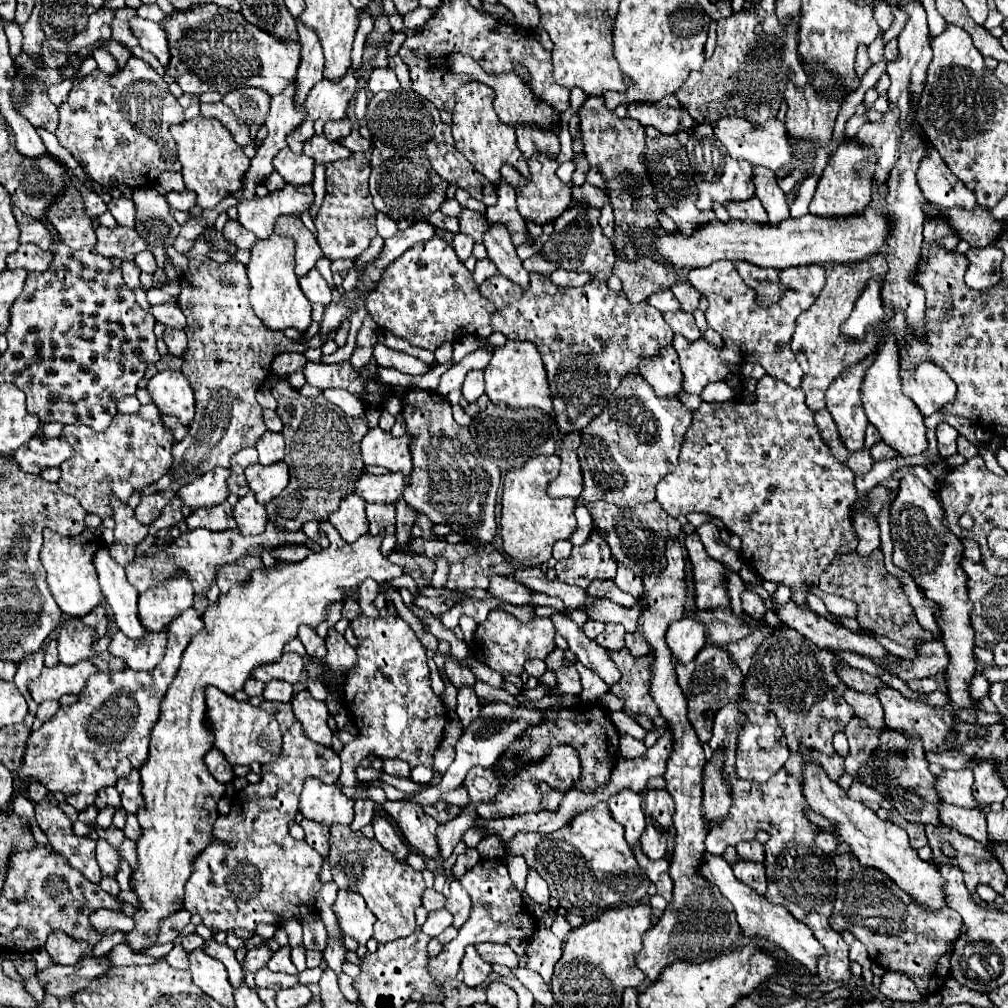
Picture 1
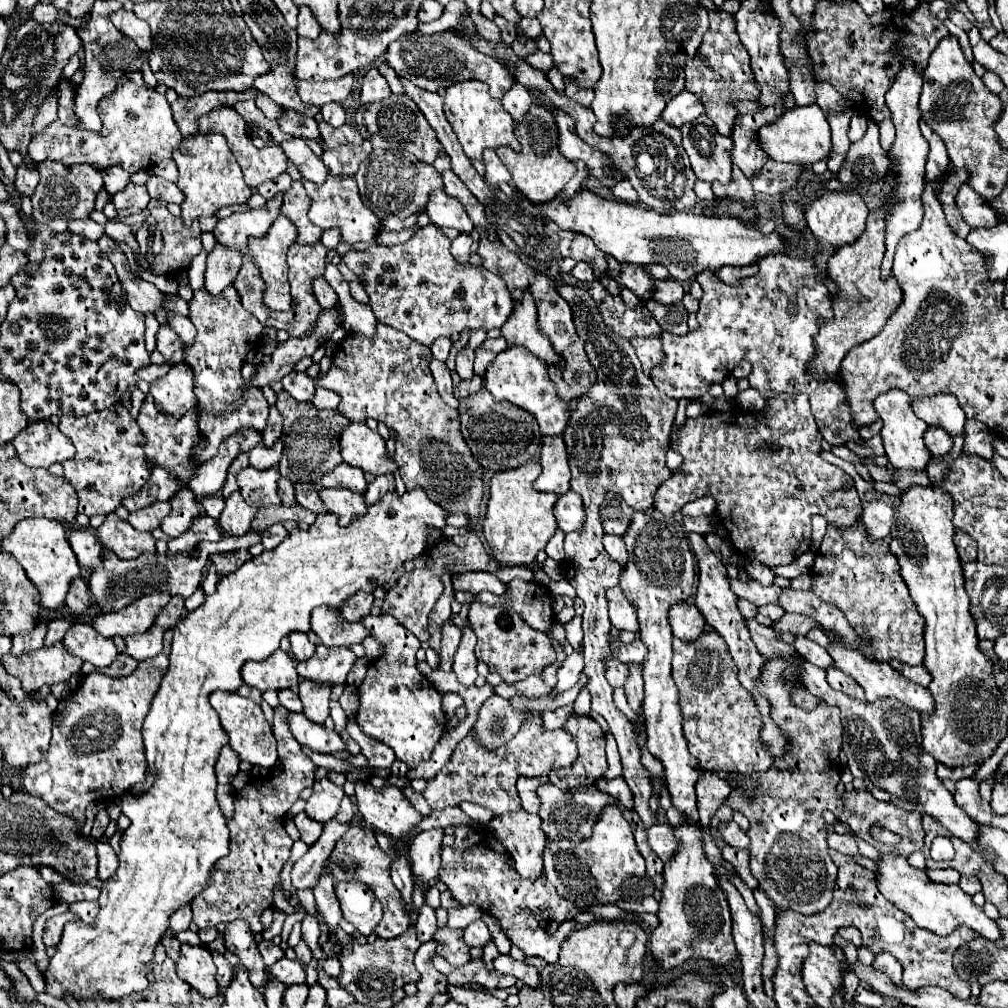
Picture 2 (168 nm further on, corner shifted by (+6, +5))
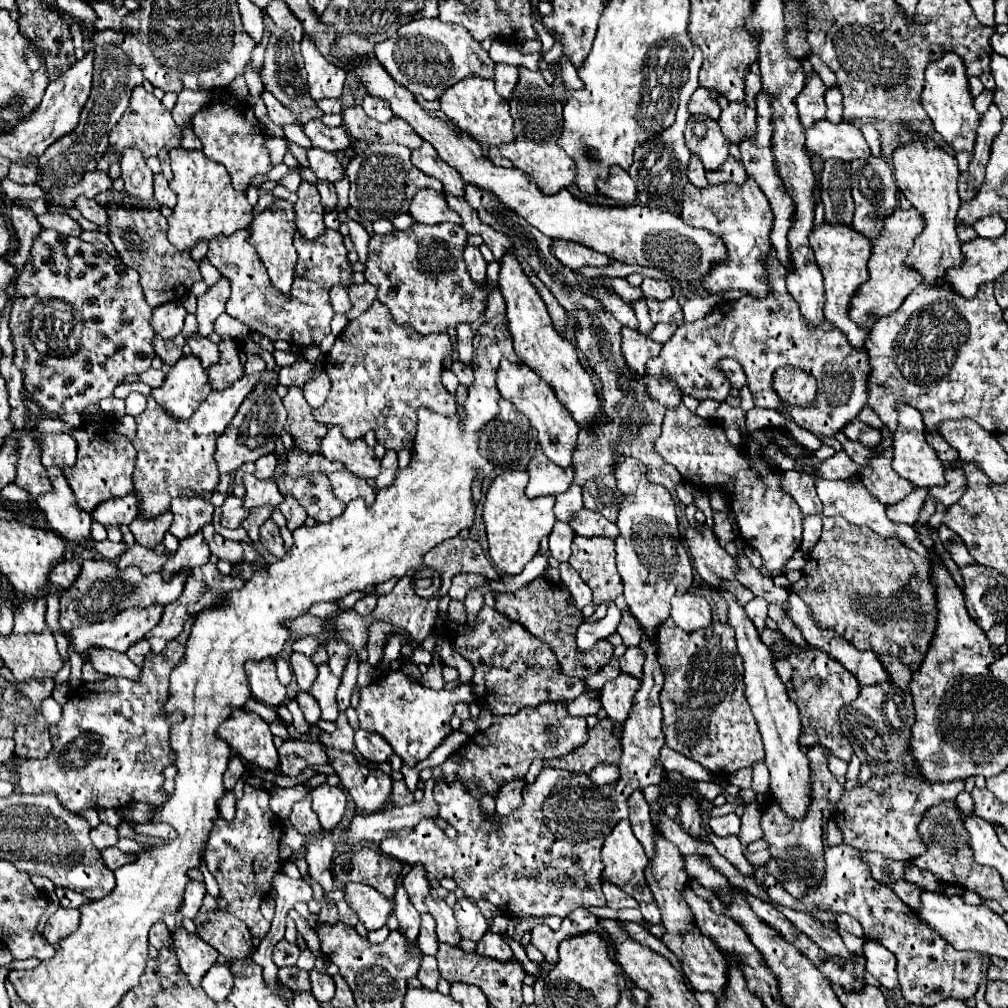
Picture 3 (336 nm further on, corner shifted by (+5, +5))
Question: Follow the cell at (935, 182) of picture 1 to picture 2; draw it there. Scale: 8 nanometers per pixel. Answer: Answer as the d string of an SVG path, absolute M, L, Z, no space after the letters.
M963 185L963 187L959 189L957 207L959 207L959 211L963 213L963 219L965 219L971 227L991 229L991 227L997 227L997 225L1001 223L1001 219L993 213L993 209L983 203L983 197L981 197L979 193L975 193L969 185Z

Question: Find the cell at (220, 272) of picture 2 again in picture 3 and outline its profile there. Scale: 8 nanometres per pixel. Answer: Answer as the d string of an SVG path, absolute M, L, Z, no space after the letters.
M220 277L212 287L208 287L208 291L202 297L198 297L196 319L200 335L208 337L214 331L214 319L220 313L224 313L228 297L230 297L230 281L226 277Z

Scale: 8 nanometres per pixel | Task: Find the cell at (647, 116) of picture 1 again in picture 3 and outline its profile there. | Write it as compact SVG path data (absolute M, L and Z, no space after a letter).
M698 87L694 91L694 95L690 97L690 101L688 101L688 113L692 113L692 115L696 115L696 113L708 115L710 119L718 119L720 117L718 103L710 97L708 89L704 89L704 87Z

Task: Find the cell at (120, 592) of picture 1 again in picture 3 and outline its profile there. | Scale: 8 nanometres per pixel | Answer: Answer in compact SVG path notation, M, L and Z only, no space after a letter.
M50 467L48 475L52 477L54 491L42 495L36 505L46 515L50 529L74 545L92 549L94 539L90 535L90 513L78 509L74 493L60 467Z

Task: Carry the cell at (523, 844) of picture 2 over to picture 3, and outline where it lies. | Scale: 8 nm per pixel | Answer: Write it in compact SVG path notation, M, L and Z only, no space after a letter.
M524 779L502 785L500 797L496 799L496 813L500 817L508 817L510 813L514 813L516 809L522 807L522 789L524 789L524 785L526 785Z

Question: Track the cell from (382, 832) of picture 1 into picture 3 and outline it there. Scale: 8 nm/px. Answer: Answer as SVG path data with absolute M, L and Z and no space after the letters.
M402 883L396 885L394 895L394 915L400 921L400 931L408 937L408 941L416 941L418 929L420 929L420 913L414 909L414 905L408 901L408 893Z

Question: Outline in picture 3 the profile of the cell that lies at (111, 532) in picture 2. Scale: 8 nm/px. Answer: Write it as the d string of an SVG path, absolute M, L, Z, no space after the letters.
M134 541L134 545L132 547L128 547L124 553L122 553L122 557L118 559L118 567L120 569L126 569L128 565L136 565L136 567L140 567L140 569L144 569L144 573L152 573L152 571L156 571L156 569L162 569L162 565L164 565L164 559L166 557L166 553L158 553L158 551L154 551L154 549L148 549L148 547L144 547L144 545L140 545L138 541Z

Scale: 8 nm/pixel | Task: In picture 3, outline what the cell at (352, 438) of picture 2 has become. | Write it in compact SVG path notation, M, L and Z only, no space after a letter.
M332 427L322 439L322 455L330 461L344 463L350 473L362 479L376 477L382 467L374 449L362 437L350 441L342 435L340 427Z

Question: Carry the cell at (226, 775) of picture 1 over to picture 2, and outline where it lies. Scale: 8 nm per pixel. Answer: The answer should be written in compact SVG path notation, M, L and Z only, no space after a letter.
M225 745L225 747L221 749L219 761L217 761L217 765L215 765L217 781L219 781L219 783L231 783L233 777L239 773L239 763L241 763L241 761L239 761L237 753L235 753L229 745Z

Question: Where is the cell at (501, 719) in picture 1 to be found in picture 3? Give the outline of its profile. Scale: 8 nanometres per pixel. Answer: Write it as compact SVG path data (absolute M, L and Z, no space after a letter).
M616 605L608 607L608 615L600 621L584 621L584 625L580 625L580 629L576 631L576 645L578 651L590 651L590 647L596 645L596 641L612 635L616 631L616 625L620 621L620 609Z

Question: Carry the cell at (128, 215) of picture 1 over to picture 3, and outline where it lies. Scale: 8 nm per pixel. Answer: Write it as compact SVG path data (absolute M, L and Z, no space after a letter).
M126 149L120 169L122 169L122 179L124 179L124 193L128 197L134 197L140 201L150 201L154 197L154 189L152 189L154 175L148 169L140 151Z

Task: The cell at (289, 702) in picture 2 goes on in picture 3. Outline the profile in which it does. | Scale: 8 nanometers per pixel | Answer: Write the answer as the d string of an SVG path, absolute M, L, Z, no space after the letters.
M300 691L300 693L296 695L296 701L298 701L298 705L300 705L302 713L304 713L304 719L306 719L308 723L316 723L316 721L320 719L320 707L318 707L316 699L314 699L310 693Z

